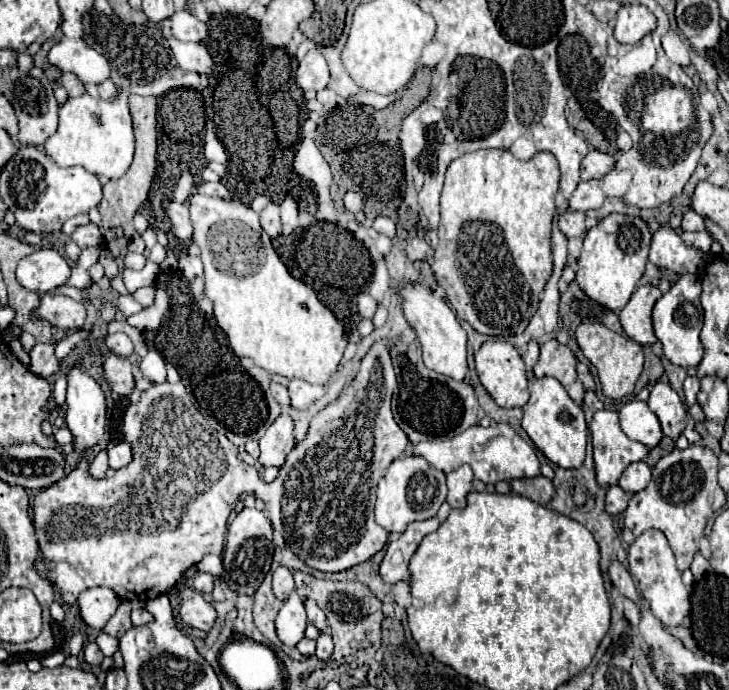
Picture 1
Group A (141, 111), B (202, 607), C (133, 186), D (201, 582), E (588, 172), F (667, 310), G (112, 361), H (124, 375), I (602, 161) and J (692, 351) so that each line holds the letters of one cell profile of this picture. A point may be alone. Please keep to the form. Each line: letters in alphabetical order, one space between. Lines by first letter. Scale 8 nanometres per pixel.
A C
B
D
E I
F J
G H

